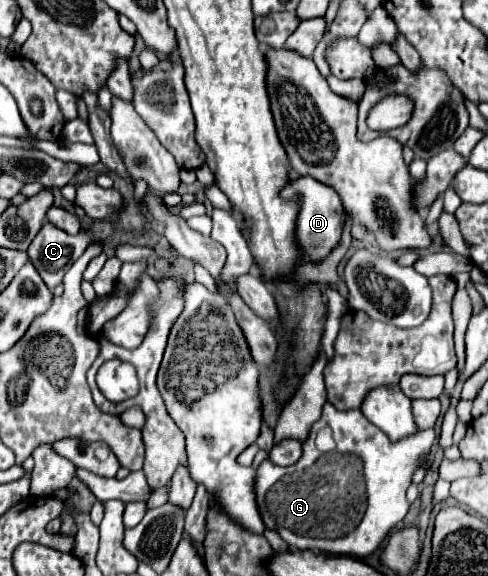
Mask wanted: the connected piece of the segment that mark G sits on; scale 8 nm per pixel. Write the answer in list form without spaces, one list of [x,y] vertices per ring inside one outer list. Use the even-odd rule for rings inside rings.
[[[332,403],[324,405],[320,421],[312,425],[310,437],[304,441],[304,453],[298,463],[278,467],[266,457],[254,477],[256,505],[264,525],[276,531],[290,549],[316,549],[330,555],[366,557],[374,553],[406,517],[406,489],[412,483],[418,459],[426,455],[436,439],[435,431],[418,431],[402,443],[390,443],[362,411],[338,411]],[[324,427],[332,429],[336,447],[328,453],[316,449],[316,433]]]

